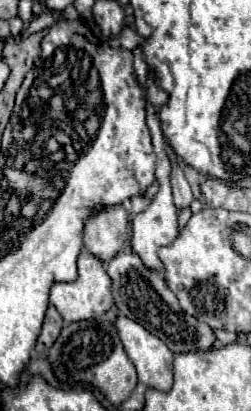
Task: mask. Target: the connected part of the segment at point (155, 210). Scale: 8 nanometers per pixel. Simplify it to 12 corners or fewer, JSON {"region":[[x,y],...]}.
{"region":[[148,104],[158,194],[132,220],[132,248],[148,268],[178,234],[170,162],[154,108]]}

